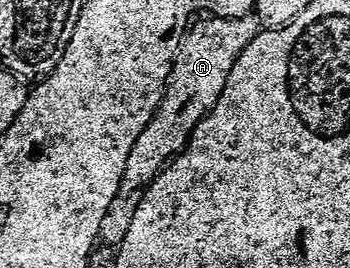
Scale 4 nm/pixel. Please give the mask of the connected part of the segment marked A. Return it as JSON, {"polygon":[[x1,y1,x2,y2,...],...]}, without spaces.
{"polygon":[[210,19,207,22,207,25,202,25,199,29,191,28,188,36,181,42,178,56,174,58,174,71,166,90,166,98,162,101,152,129,154,138,141,142,142,161,135,160,126,170,120,183,120,191,108,215,104,215,104,223,100,227,100,241,103,246,106,244,118,247,127,240,134,223,134,212,138,209,140,194,162,172,171,154,183,148,194,128,216,107,230,78,230,72,236,67,248,44,247,38,238,37,239,22,225,19]]}

